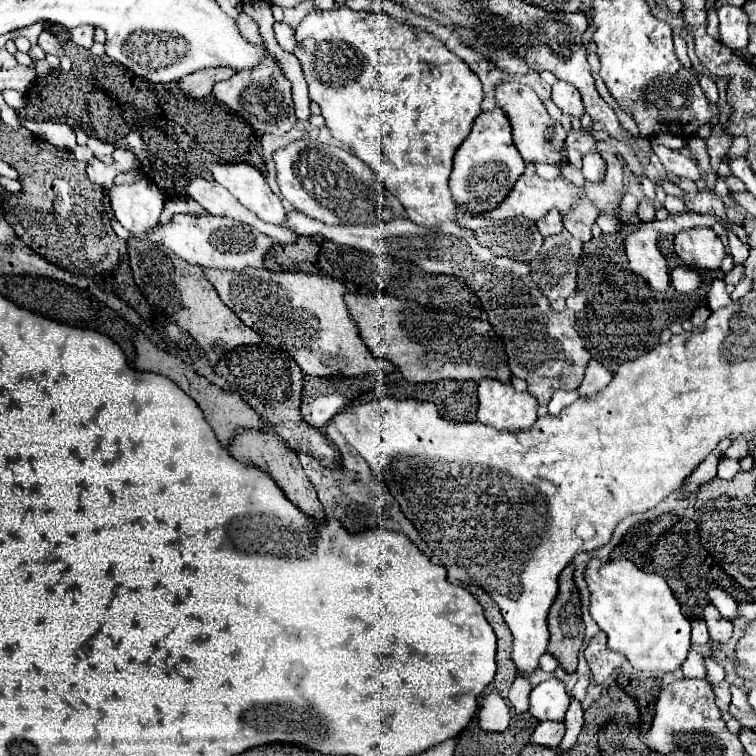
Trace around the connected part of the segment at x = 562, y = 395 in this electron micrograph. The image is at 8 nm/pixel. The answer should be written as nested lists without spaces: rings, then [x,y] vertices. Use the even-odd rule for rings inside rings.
[[[556,391],[548,403],[548,413],[550,415],[558,415],[566,405],[574,403],[578,399],[576,391]]]

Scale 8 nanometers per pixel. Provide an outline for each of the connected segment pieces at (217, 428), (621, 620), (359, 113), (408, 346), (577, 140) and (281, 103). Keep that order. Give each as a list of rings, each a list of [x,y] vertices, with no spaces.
[[[134,333],[132,341],[134,341],[134,349],[136,349],[134,367],[136,367],[138,371],[156,371],[156,373],[160,373],[160,375],[166,375],[166,377],[170,377],[180,389],[184,389],[184,391],[198,403],[198,407],[202,409],[202,413],[204,413],[208,425],[212,427],[212,431],[216,433],[218,441],[220,441],[224,447],[230,443],[230,439],[234,437],[234,433],[236,433],[238,429],[242,429],[242,427],[262,429],[264,423],[260,421],[260,417],[258,417],[258,415],[252,411],[252,407],[248,407],[238,395],[226,393],[226,391],[222,391],[220,387],[212,385],[210,381],[206,381],[204,377],[200,377],[200,375],[194,371],[194,367],[190,367],[190,365],[184,363],[182,359],[178,359],[178,357],[166,353],[164,349],[156,347],[144,333]]]
[[[590,559],[584,569],[584,581],[590,589],[590,615],[606,633],[610,651],[624,653],[636,669],[646,671],[674,671],[684,663],[690,649],[690,621],[682,615],[680,605],[664,577],[638,569],[630,559],[614,559],[606,563]]]
[[[348,7],[308,13],[302,19],[302,23],[296,27],[296,41],[298,41],[296,57],[302,63],[304,77],[306,77],[308,87],[310,87],[310,99],[320,105],[322,117],[326,119],[326,127],[330,129],[330,135],[334,139],[342,141],[360,161],[364,161],[372,169],[376,179],[392,195],[398,197],[398,201],[406,209],[406,219],[410,219],[416,225],[426,225],[426,227],[434,227],[434,225],[442,225],[446,221],[452,221],[456,217],[454,199],[452,199],[450,187],[448,187],[448,177],[450,177],[450,171],[452,171],[452,157],[456,153],[456,147],[460,147],[460,143],[466,139],[476,115],[480,113],[480,103],[482,103],[482,83],[468,69],[468,65],[460,57],[456,57],[452,51],[448,51],[434,35],[430,35],[430,33],[426,33],[422,29],[410,27],[402,19],[392,19],[392,17],[384,15],[384,13],[374,13],[374,11],[352,11]]]
[[[348,289],[344,301],[368,349],[378,359],[394,363],[406,381],[480,381],[490,377],[502,383],[510,383],[510,369],[506,363],[504,345],[486,319],[450,319],[450,315],[428,311],[426,305],[420,305],[412,299],[398,299],[390,295],[360,295]]]
[[[588,129],[582,131],[568,131],[566,139],[566,149],[568,149],[568,161],[580,169],[582,167],[582,157],[594,149],[594,137],[588,133]]]
[[[262,59],[262,63],[258,63],[258,67],[254,67],[250,71],[238,71],[230,79],[216,83],[214,95],[218,101],[228,105],[232,111],[240,113],[254,129],[258,129],[262,133],[284,135],[296,123],[290,81],[286,79],[284,71],[272,59]]]

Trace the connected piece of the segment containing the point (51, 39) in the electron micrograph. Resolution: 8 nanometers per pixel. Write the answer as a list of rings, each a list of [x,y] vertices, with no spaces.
[[[42,31],[42,33],[40,33],[38,45],[44,49],[44,53],[56,55],[56,57],[62,57],[62,55],[64,55],[64,49],[62,49],[60,41],[58,41],[52,33],[48,33],[48,31]]]

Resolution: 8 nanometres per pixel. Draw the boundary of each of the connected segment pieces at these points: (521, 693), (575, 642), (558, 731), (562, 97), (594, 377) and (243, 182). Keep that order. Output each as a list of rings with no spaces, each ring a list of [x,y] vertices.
[[[518,677],[512,687],[510,687],[510,693],[508,693],[508,701],[512,705],[512,709],[520,715],[520,713],[526,713],[528,711],[528,695],[532,691],[532,685],[530,685],[529,678]]]
[[[572,565],[558,579],[558,597],[548,613],[550,643],[548,653],[554,655],[560,667],[570,675],[576,671],[578,653],[584,641],[584,623],[580,617],[580,593],[572,581]]]
[[[542,721],[538,723],[538,727],[534,729],[530,743],[538,745],[538,747],[550,747],[550,749],[558,749],[562,737],[564,737],[564,723],[556,723],[556,721]]]
[[[556,81],[552,85],[552,101],[566,113],[572,117],[580,117],[584,113],[584,105],[582,105],[582,97],[578,93],[578,89],[566,81]]]
[[[590,359],[586,371],[584,371],[584,381],[578,387],[580,395],[596,395],[598,391],[602,391],[608,383],[612,381],[612,371],[606,369],[598,359]]]
[[[210,163],[214,181],[224,185],[246,209],[256,213],[266,223],[280,225],[284,207],[276,193],[268,187],[264,175],[250,163]]]

